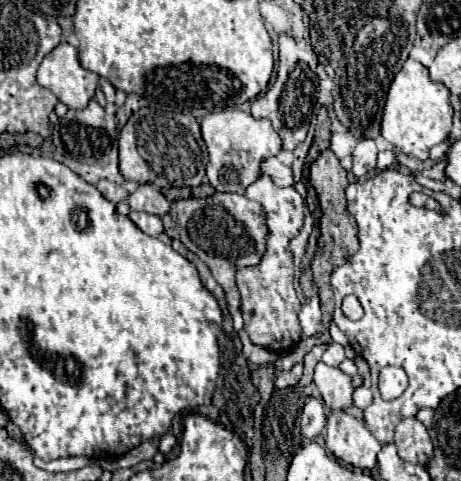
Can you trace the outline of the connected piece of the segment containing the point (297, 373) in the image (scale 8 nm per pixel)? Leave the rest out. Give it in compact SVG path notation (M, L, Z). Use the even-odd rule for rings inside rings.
M299 363L299 365L295 365L291 371L287 371L287 373L277 373L277 377L275 377L275 387L277 389L285 389L285 387L293 387L293 385L297 385L299 383L299 379L301 379L301 373L303 373L303 363Z

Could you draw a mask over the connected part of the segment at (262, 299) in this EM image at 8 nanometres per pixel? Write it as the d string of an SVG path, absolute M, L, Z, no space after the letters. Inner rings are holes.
M259 177L253 185L247 187L245 195L251 201L261 203L267 215L267 253L263 255L257 267L237 269L237 287L241 293L241 313L245 321L245 331L255 345L269 347L271 351L283 355L291 351L301 339L301 327L297 321L297 313L301 303L293 289L293 261L287 249L289 241L299 233L303 225L305 201L295 191L295 187L277 187L271 177Z

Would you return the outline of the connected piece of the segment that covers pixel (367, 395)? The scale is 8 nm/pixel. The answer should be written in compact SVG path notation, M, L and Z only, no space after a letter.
M363 385L355 389L355 393L353 393L353 403L355 403L355 407L365 409L367 405L371 405L371 401L373 401L371 389L367 389L367 387L363 387Z

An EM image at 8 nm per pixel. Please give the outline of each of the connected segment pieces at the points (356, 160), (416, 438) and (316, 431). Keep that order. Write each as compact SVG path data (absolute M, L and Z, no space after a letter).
M361 139L353 151L353 169L351 173L359 179L375 169L377 163L377 145L373 139Z
M407 417L397 425L395 445L399 449L399 457L409 463L427 465L433 457L433 443L427 427L417 417Z
M309 399L301 413L301 433L307 439L315 439L325 429L325 409L323 403L317 399Z

